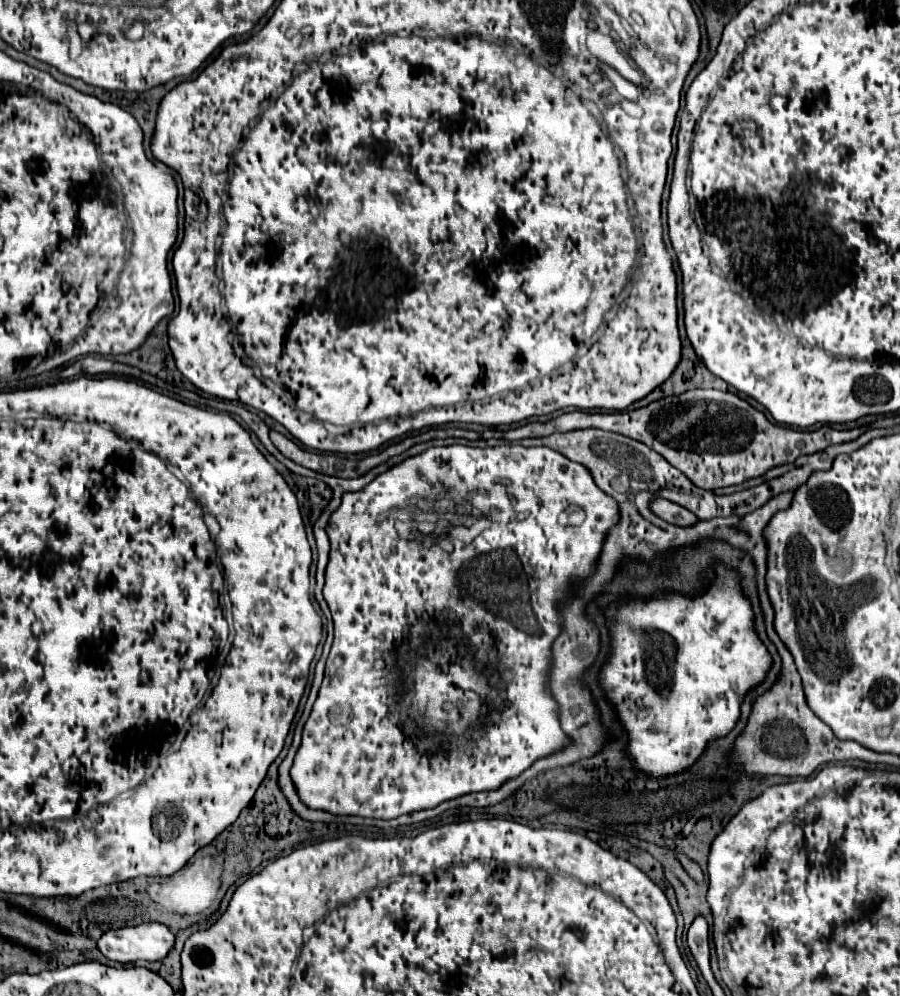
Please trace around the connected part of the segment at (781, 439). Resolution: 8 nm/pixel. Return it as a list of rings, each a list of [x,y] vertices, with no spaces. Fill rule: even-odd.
[[[689,390],[681,396],[669,396],[631,412],[569,412],[545,424],[529,422],[525,426],[517,426],[505,432],[505,438],[541,438],[549,436],[551,432],[567,432],[581,428],[601,428],[645,442],[649,448],[659,452],[669,464],[681,470],[695,486],[703,490],[717,490],[741,484],[745,480],[765,474],[775,466],[793,462],[803,454],[813,454],[825,450],[825,446],[829,444],[853,440],[859,436],[857,430],[835,430],[831,426],[821,426],[817,430],[793,430],[769,422],[769,418],[763,412],[753,408],[747,400],[739,398],[737,394],[719,390]]]

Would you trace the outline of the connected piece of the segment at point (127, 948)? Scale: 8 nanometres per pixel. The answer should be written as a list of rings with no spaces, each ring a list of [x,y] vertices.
[[[145,922],[133,928],[109,930],[99,938],[99,950],[113,962],[163,960],[175,944],[175,934],[159,922]]]

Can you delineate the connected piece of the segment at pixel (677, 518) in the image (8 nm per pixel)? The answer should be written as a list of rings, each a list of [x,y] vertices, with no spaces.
[[[657,498],[657,502],[651,502],[651,506],[653,506],[653,512],[659,518],[667,520],[669,524],[675,524],[675,526],[693,526],[695,522],[699,522],[693,512],[689,512],[689,510],[681,508],[679,504],[673,504],[669,500],[663,500],[663,498],[659,500]]]

